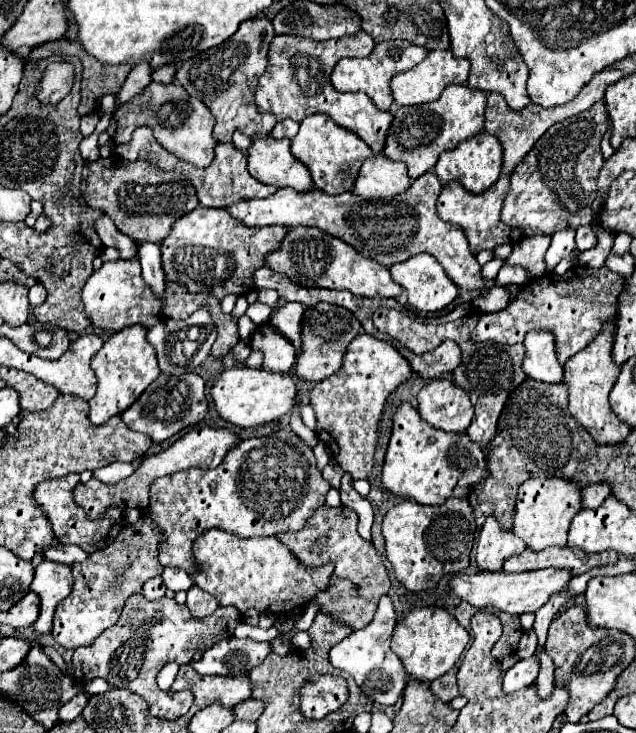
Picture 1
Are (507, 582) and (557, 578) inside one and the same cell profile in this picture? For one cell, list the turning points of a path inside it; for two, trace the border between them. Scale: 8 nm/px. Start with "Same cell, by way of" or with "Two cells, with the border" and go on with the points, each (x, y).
Same cell, by way of (533, 586)

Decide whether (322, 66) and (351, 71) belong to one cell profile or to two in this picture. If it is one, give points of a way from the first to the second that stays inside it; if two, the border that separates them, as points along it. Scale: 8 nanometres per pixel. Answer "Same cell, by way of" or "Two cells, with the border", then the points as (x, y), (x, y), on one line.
Two cells, with the border (375, 44), (373, 51), (366, 58), (340, 59), (332, 71), (331, 82), (336, 91), (364, 92), (378, 109), (393, 111)

